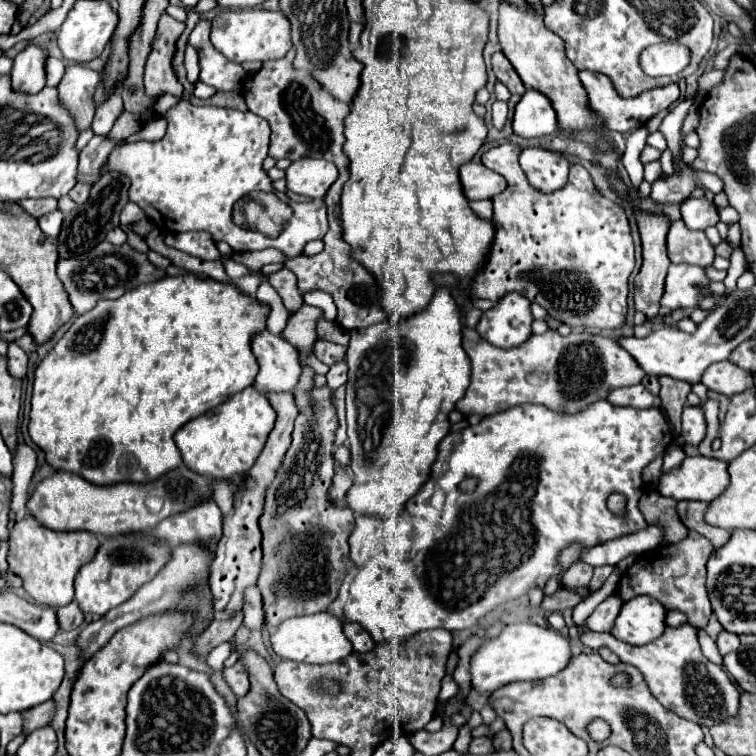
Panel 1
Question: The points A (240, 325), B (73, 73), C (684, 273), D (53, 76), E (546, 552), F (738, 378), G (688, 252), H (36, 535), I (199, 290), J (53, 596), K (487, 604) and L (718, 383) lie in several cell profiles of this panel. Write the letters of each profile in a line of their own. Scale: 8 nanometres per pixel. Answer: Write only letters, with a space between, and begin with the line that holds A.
A I
B
C
D
E K
F L
G
H J

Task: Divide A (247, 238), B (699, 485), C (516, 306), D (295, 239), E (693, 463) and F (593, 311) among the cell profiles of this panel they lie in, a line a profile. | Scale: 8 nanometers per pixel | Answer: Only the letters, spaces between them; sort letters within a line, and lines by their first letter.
A D
B E
C
F

